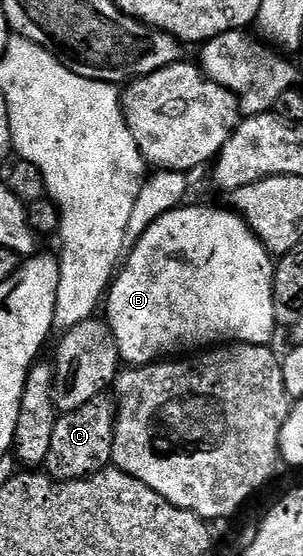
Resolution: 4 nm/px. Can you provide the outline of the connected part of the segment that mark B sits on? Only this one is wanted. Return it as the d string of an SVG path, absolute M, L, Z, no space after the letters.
M192 204L170 209L142 234L136 245L130 248L122 267L117 271L111 288L108 289L106 297L106 308L108 304L108 316L106 323L108 329L114 334L116 345L120 351L121 361L128 366L139 366L142 364L154 364L161 358L172 358L177 354L188 354L193 350L203 349L205 346L216 346L221 342L235 342L237 344L263 344L269 343L278 325L274 318L274 294L272 293L272 274L274 271L273 257L269 256L262 242L250 230L250 226L235 210L224 208L207 208L204 204Z

